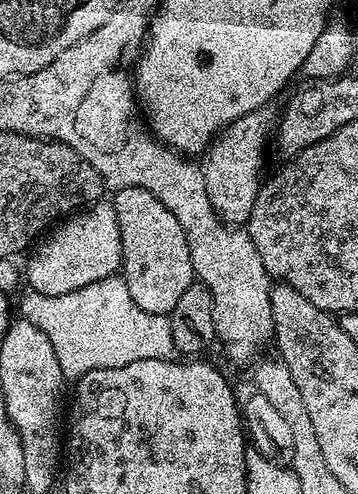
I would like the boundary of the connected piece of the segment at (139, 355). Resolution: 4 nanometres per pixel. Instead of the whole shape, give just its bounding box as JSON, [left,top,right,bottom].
[19,275,176,382]

